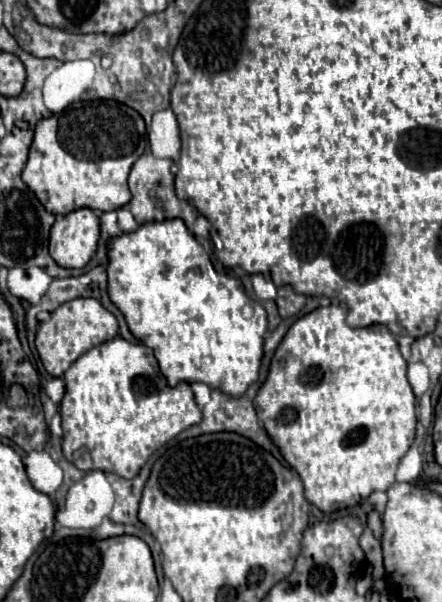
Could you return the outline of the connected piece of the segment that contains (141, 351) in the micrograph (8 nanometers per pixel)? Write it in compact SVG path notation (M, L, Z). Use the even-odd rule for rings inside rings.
M114 337L80 355L64 373L64 383L66 395L60 403L64 429L62 451L64 457L82 471L100 469L104 473L116 473L124 479L134 479L158 447L168 443L180 431L200 423L202 419L190 385L182 381L170 389L158 369L152 349L142 343L128 343L122 337Z

